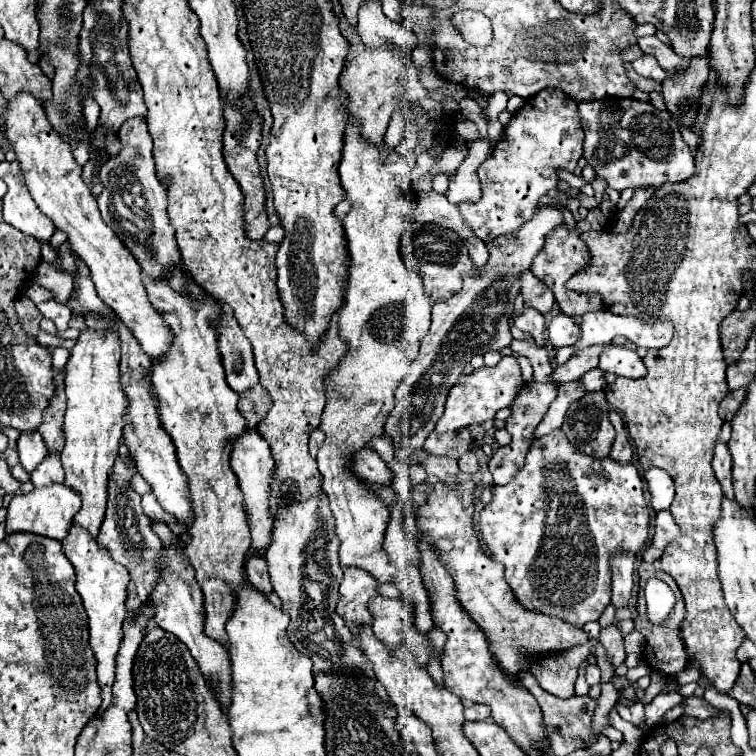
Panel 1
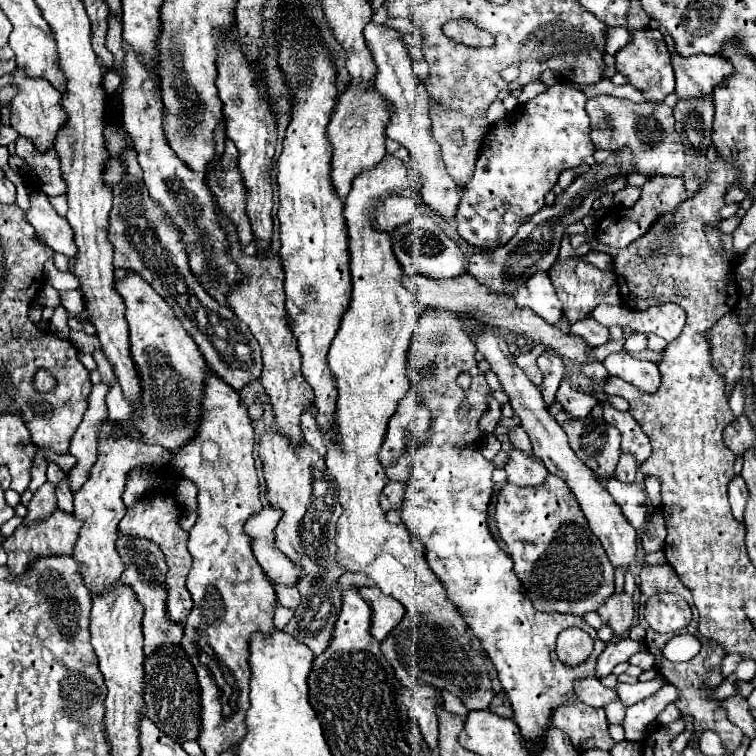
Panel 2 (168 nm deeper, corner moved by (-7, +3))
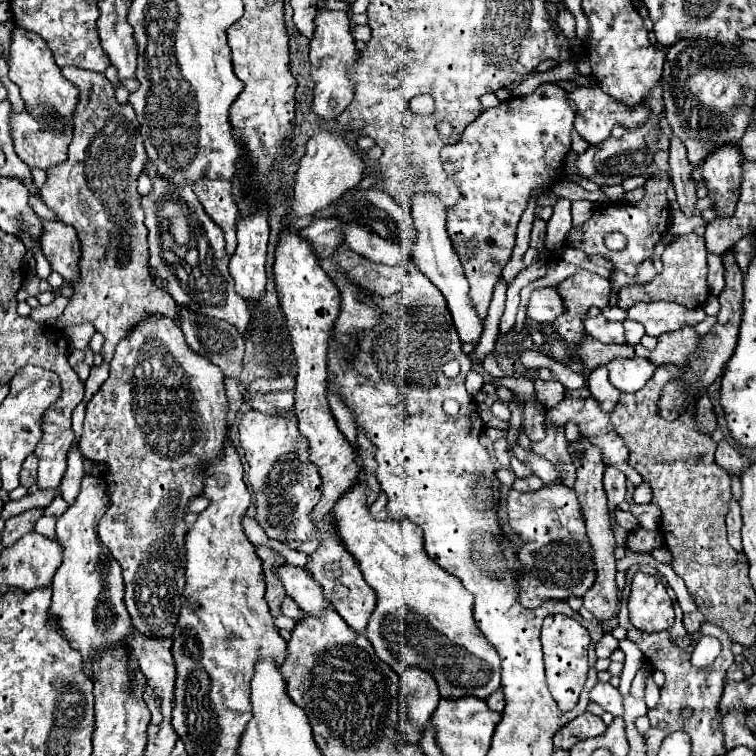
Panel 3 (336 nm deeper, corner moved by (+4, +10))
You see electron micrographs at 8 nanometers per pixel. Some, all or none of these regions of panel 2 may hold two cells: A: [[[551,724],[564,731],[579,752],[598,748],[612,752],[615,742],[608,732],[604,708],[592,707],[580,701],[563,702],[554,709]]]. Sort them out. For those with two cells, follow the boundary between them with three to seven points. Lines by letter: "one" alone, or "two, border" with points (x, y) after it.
A: one

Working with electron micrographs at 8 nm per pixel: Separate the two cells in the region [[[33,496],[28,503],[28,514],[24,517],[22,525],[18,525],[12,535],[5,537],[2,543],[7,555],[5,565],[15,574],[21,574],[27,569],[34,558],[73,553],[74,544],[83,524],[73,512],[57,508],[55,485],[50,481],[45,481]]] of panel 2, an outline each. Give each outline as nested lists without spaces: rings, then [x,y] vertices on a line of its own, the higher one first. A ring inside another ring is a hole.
[[[45,481],[42,486],[34,492],[34,497],[28,503],[28,514],[24,517],[23,523],[30,524],[44,516],[51,515],[57,509],[55,485]]]
[[[55,509],[51,515],[44,516],[36,522],[18,525],[16,530],[5,537],[2,547],[7,555],[5,565],[15,574],[21,574],[34,558],[40,558],[47,555],[60,555],[73,553],[74,544],[79,536],[79,530],[83,522],[76,518],[73,512]]]

